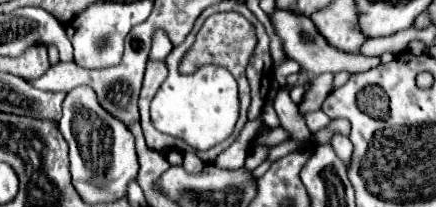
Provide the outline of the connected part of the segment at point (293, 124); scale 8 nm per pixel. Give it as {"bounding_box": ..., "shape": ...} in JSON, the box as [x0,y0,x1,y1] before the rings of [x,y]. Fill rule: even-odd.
{"bounding_box":[273,87,311,139],"shape":[[[283,87],[273,103],[279,119],[281,119],[281,127],[287,129],[291,133],[291,139],[309,139],[311,133],[307,133],[307,125],[303,121],[303,117],[299,115],[297,105],[291,101],[289,97],[289,89]]]}

